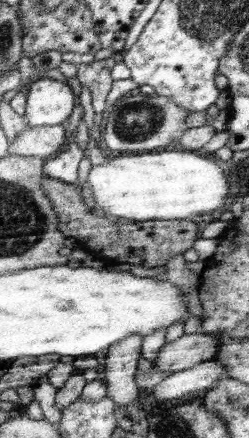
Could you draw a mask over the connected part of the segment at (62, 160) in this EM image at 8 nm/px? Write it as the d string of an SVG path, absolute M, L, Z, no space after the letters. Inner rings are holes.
M69 139L69 143L66 143L60 153L46 159L45 169L43 169L45 175L55 180L76 184L79 181L79 162L85 152L85 148L80 146L77 141Z

